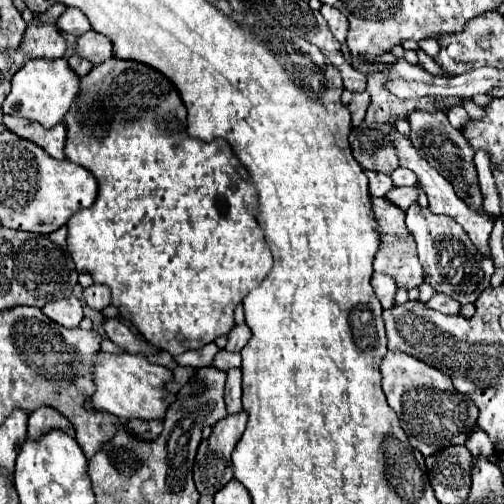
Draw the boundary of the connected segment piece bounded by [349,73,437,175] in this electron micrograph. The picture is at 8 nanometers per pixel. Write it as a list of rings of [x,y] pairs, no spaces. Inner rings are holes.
[[[373,73],[369,75],[367,81],[367,93],[371,95],[371,105],[367,109],[367,115],[363,119],[363,123],[359,127],[355,127],[349,135],[349,145],[353,151],[353,157],[357,159],[357,163],[363,169],[371,169],[371,171],[379,171],[379,173],[393,173],[399,167],[399,161],[395,157],[395,149],[391,149],[391,141],[389,141],[389,131],[393,129],[393,121],[399,119],[407,119],[407,113],[411,113],[411,109],[429,109],[431,113],[437,111],[437,105],[431,97],[423,97],[417,101],[403,101],[399,97],[395,97],[393,93],[389,93],[383,85],[383,81],[387,81],[385,73]]]

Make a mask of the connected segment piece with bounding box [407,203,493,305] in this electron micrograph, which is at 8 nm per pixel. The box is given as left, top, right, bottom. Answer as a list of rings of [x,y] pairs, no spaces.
[[[419,203],[407,209],[407,229],[415,237],[419,261],[425,271],[425,281],[437,293],[449,295],[461,305],[475,303],[481,291],[489,287],[489,281],[493,275],[493,263],[475,249],[465,229],[447,215],[435,215],[429,209],[421,209]]]

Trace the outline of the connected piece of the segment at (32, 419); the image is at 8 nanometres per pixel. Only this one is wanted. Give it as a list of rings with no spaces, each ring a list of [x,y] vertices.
[[[39,407],[37,411],[33,411],[29,415],[27,437],[31,437],[33,441],[39,441],[39,437],[43,437],[43,433],[53,431],[53,429],[61,429],[61,431],[69,433],[71,437],[75,437],[75,429],[69,423],[69,419],[51,407]]]

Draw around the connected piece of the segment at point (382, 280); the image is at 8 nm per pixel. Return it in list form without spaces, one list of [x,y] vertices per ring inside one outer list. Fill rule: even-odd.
[[[373,273],[371,277],[371,285],[373,285],[373,291],[375,291],[375,297],[381,301],[381,307],[383,309],[389,309],[393,307],[393,299],[395,299],[395,283],[391,281],[391,277],[383,275],[383,273]]]

